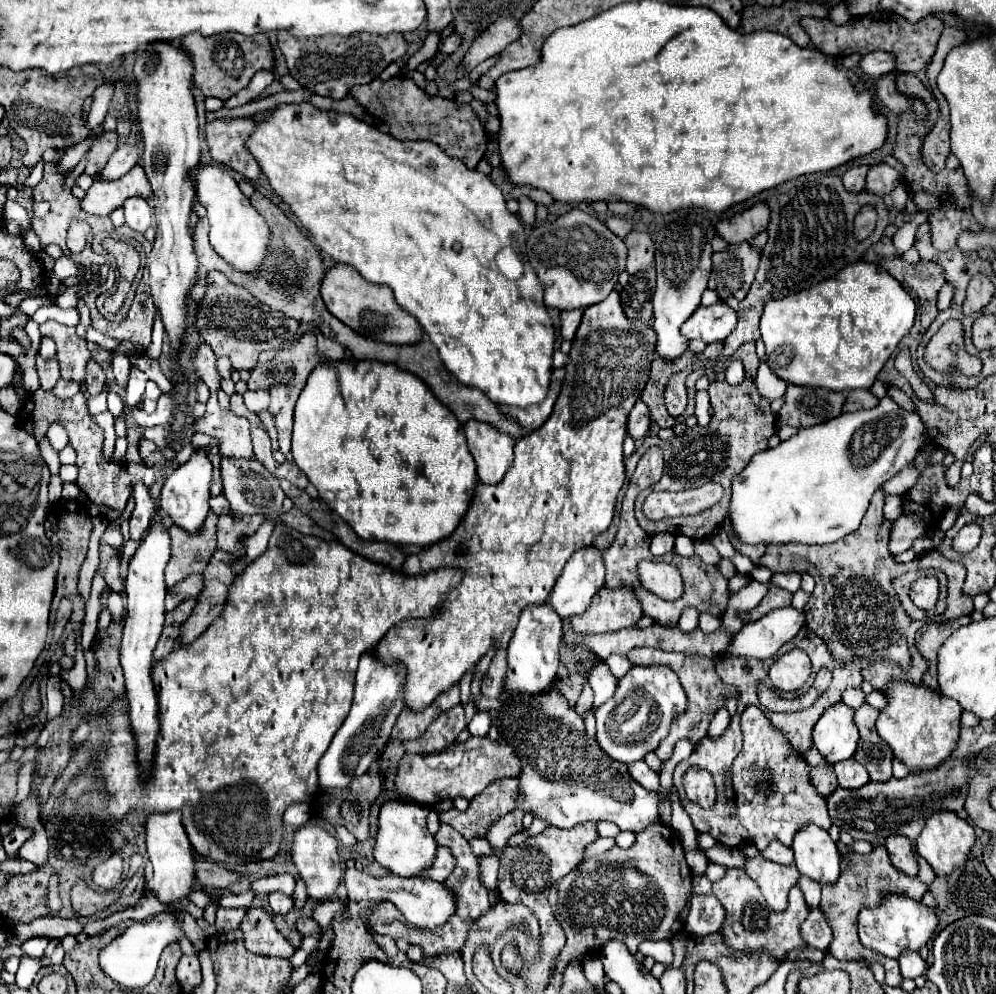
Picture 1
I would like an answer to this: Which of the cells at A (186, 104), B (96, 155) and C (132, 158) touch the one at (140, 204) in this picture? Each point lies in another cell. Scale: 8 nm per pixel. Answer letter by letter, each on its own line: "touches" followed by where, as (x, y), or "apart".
A: touches (153, 212)
B: apart
C: apart

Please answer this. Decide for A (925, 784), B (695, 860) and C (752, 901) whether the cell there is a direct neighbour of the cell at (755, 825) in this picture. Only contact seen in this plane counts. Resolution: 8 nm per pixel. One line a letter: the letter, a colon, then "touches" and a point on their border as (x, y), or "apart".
A: touches (827, 811)
B: apart
C: apart

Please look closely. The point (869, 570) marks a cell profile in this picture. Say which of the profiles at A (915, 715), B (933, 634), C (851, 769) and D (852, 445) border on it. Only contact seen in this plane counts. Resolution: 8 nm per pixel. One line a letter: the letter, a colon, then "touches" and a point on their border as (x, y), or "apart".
A: touches (914, 681)
B: touches (925, 659)
C: apart
D: touches (835, 540)

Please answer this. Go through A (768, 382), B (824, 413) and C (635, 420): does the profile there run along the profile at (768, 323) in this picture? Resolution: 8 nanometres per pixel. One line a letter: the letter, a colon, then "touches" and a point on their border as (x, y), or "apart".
A: touches (774, 373)
B: touches (816, 387)
C: apart

